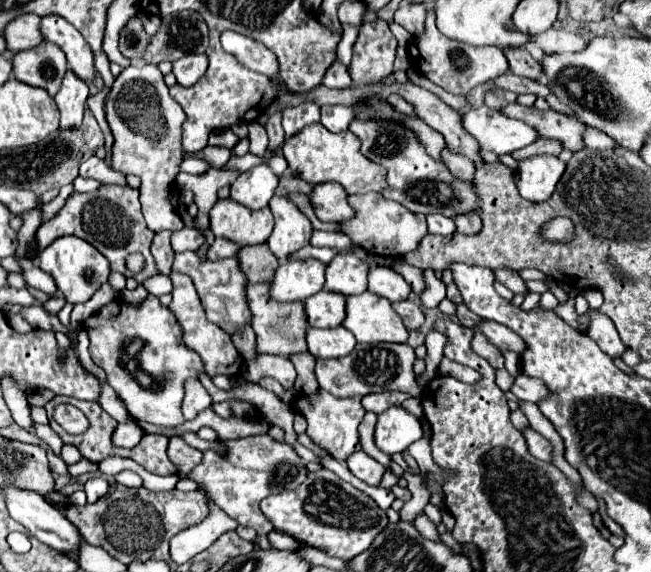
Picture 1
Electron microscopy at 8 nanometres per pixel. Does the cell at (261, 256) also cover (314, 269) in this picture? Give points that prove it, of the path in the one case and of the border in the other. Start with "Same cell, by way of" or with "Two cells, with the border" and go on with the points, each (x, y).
Two cells, with the border (270, 283), (272, 283), (274, 274), (276, 273), (276, 270), (280, 267), (280, 264), (282, 262)

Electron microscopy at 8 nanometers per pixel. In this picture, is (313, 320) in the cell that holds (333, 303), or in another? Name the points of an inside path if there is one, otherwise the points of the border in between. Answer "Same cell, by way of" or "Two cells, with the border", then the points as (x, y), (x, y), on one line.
Same cell, by way of (324, 297), (312, 319)

